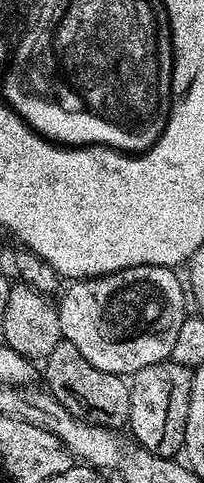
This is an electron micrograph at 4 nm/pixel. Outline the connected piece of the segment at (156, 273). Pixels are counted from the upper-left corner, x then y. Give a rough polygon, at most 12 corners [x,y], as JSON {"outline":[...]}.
{"outline":[[172,268],[80,279],[63,339],[131,377],[171,359],[185,318]]}

